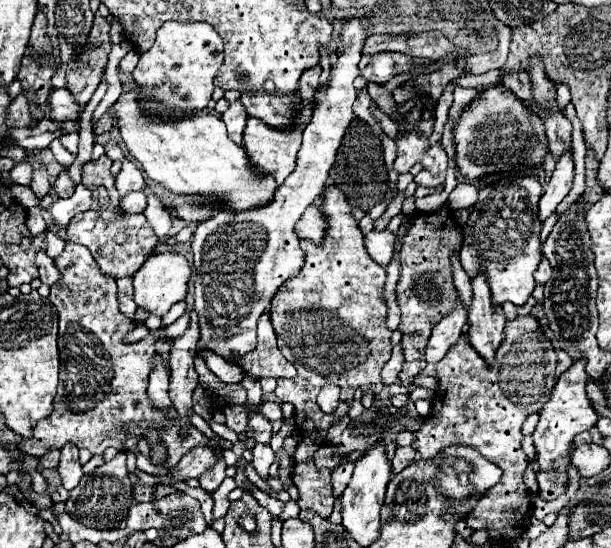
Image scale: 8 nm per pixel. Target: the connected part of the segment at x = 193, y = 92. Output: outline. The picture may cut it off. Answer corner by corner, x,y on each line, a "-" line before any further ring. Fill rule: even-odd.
167,21
153,43
153,47
141,53
141,59
133,71
135,83
145,87
155,101
165,101
173,109
181,109
183,115
199,113
207,107
213,93
213,79
223,63
223,41
209,23
177,23

